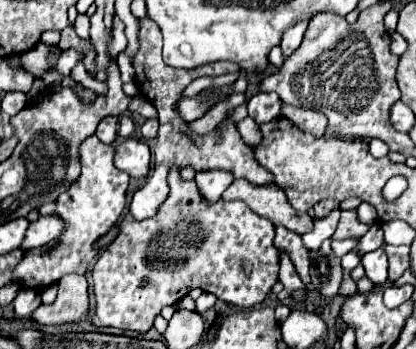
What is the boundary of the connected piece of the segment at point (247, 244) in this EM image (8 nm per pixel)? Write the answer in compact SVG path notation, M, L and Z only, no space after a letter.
M171 168L169 172L169 186L169 198L153 218L135 222L127 216L117 238L99 252L99 258L93 266L93 286L97 290L97 310L93 324L147 332L153 326L155 316L165 306L179 302L191 288L211 292L219 300L239 308L253 308L267 298L273 284L277 282L279 250L273 244L275 226L271 220L251 212L251 208L247 208L243 202L219 200L217 204L207 204L203 196L199 196L195 182L183 182L177 168Z

